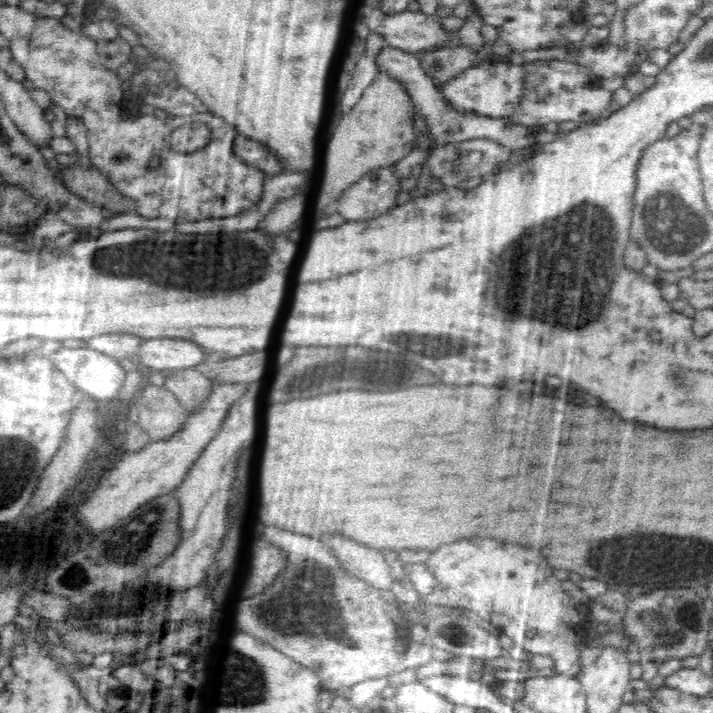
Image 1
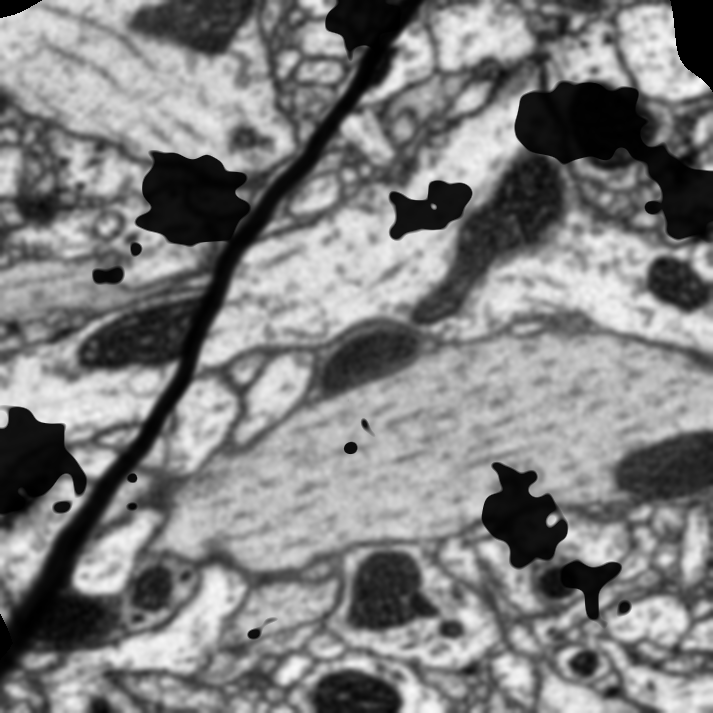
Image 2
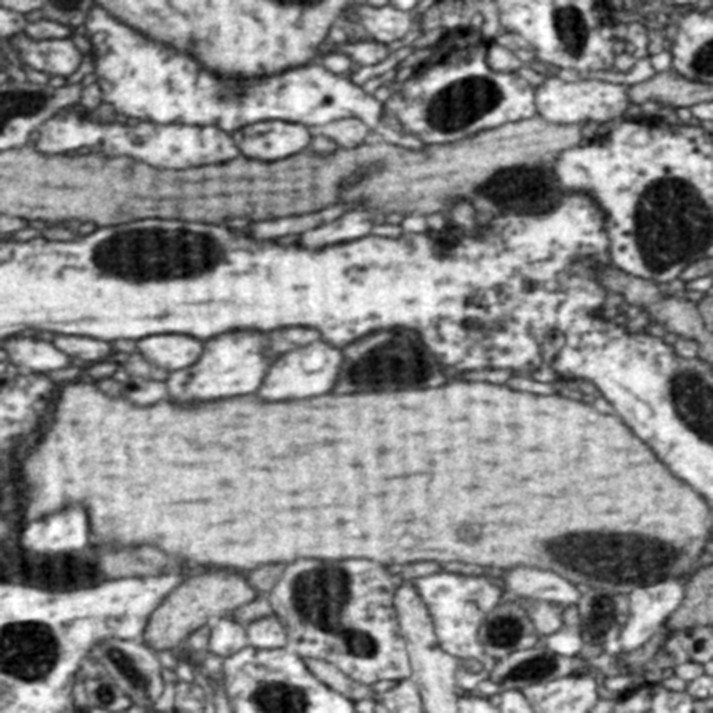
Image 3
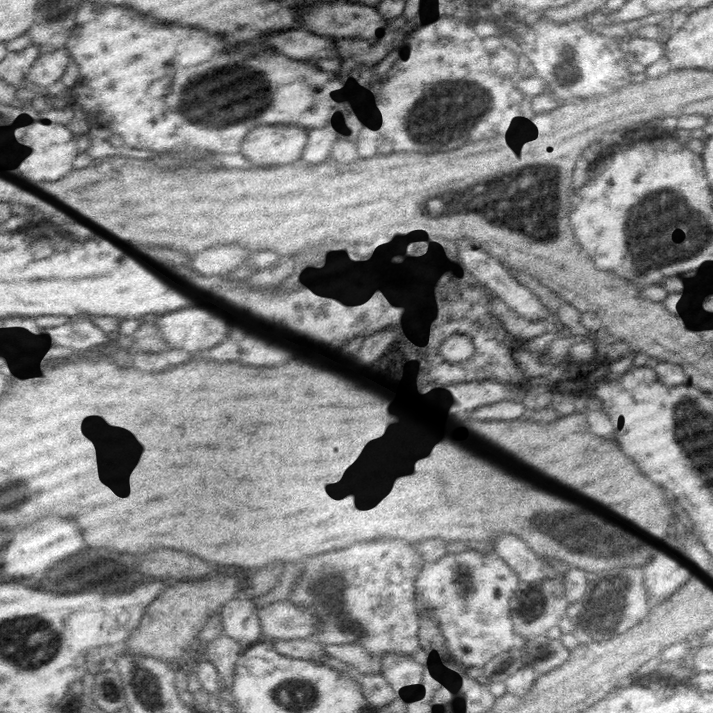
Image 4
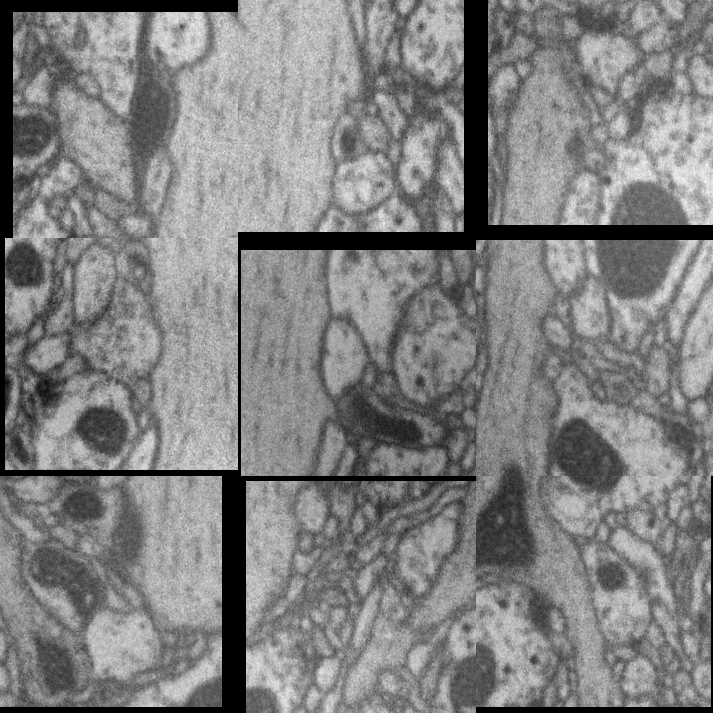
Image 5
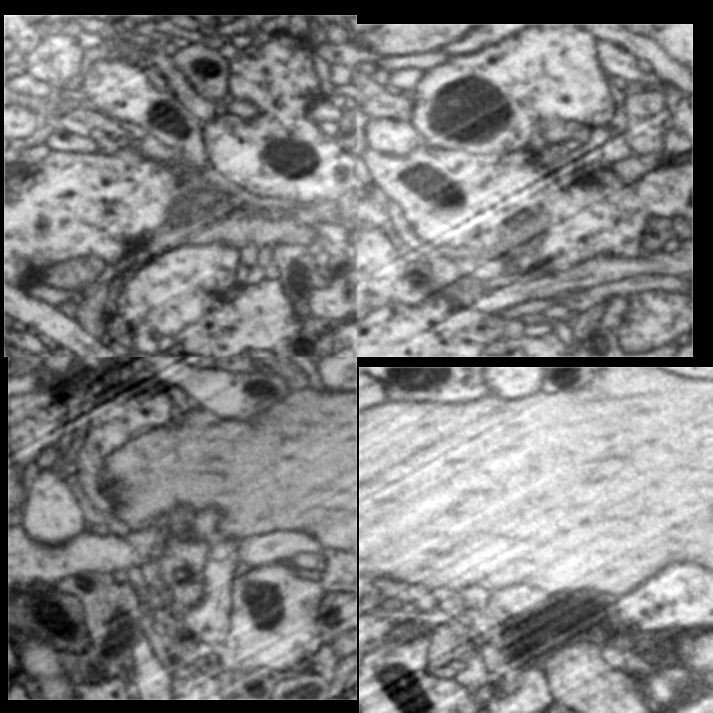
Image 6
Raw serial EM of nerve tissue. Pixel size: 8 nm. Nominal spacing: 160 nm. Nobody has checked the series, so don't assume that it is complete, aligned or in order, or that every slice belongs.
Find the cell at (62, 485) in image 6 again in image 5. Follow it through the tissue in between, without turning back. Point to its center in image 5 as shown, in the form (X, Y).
(120, 645)

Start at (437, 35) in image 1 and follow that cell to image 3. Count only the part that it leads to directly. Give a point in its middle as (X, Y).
(387, 25)

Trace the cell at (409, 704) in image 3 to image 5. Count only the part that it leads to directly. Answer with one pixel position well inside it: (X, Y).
(46, 355)

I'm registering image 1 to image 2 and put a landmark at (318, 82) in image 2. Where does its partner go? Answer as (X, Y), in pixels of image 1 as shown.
(359, 61)

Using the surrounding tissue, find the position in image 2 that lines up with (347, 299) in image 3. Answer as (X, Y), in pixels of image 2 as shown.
(313, 292)

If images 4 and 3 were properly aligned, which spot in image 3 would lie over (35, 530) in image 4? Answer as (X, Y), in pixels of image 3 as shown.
(28, 541)

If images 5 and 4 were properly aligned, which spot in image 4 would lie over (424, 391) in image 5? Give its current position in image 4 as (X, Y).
(358, 315)

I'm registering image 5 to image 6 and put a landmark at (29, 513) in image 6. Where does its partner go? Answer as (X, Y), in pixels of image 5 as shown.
(146, 671)

